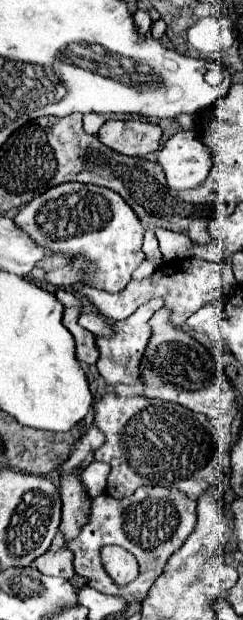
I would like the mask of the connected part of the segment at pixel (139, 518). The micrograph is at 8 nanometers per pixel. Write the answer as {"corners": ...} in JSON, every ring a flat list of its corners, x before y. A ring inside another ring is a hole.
{"corners":[[139,487,135,495,125,499,113,499,109,495,99,495,93,499,91,507,91,519,81,529,79,537,67,543,67,549,75,555,75,571,89,579,89,587,127,599,127,603,141,603,155,583,155,579,163,573,165,563,169,557,185,543,185,539,191,535,197,513,197,503,189,499,187,495,181,495,177,489,163,489,163,487],[103,545,119,545,127,551,131,551,139,563,139,575,125,587,119,587,113,583,113,579,107,575,105,567,101,565,101,547]]}

